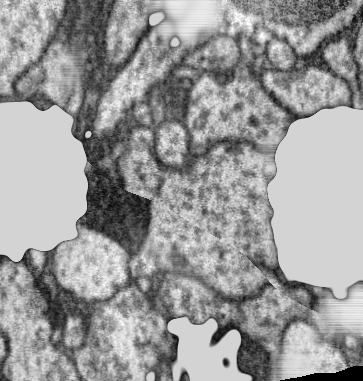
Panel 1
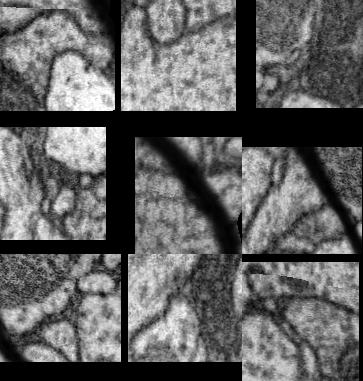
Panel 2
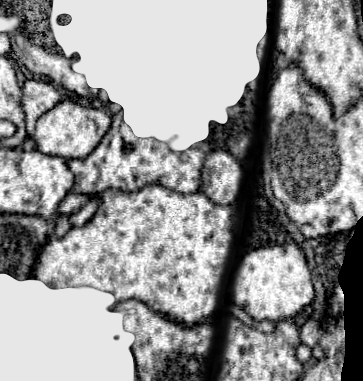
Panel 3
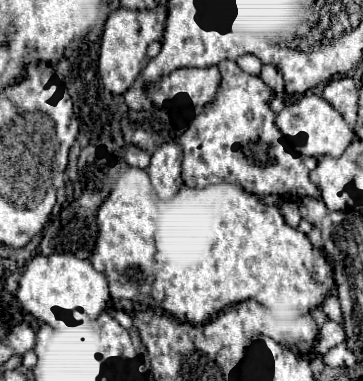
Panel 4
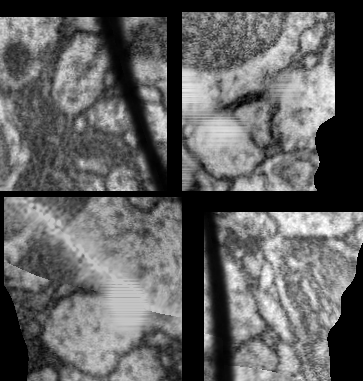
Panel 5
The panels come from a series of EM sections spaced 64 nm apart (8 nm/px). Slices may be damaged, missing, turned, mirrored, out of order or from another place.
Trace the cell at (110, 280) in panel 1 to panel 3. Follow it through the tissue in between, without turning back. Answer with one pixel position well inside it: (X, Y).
(271, 285)

